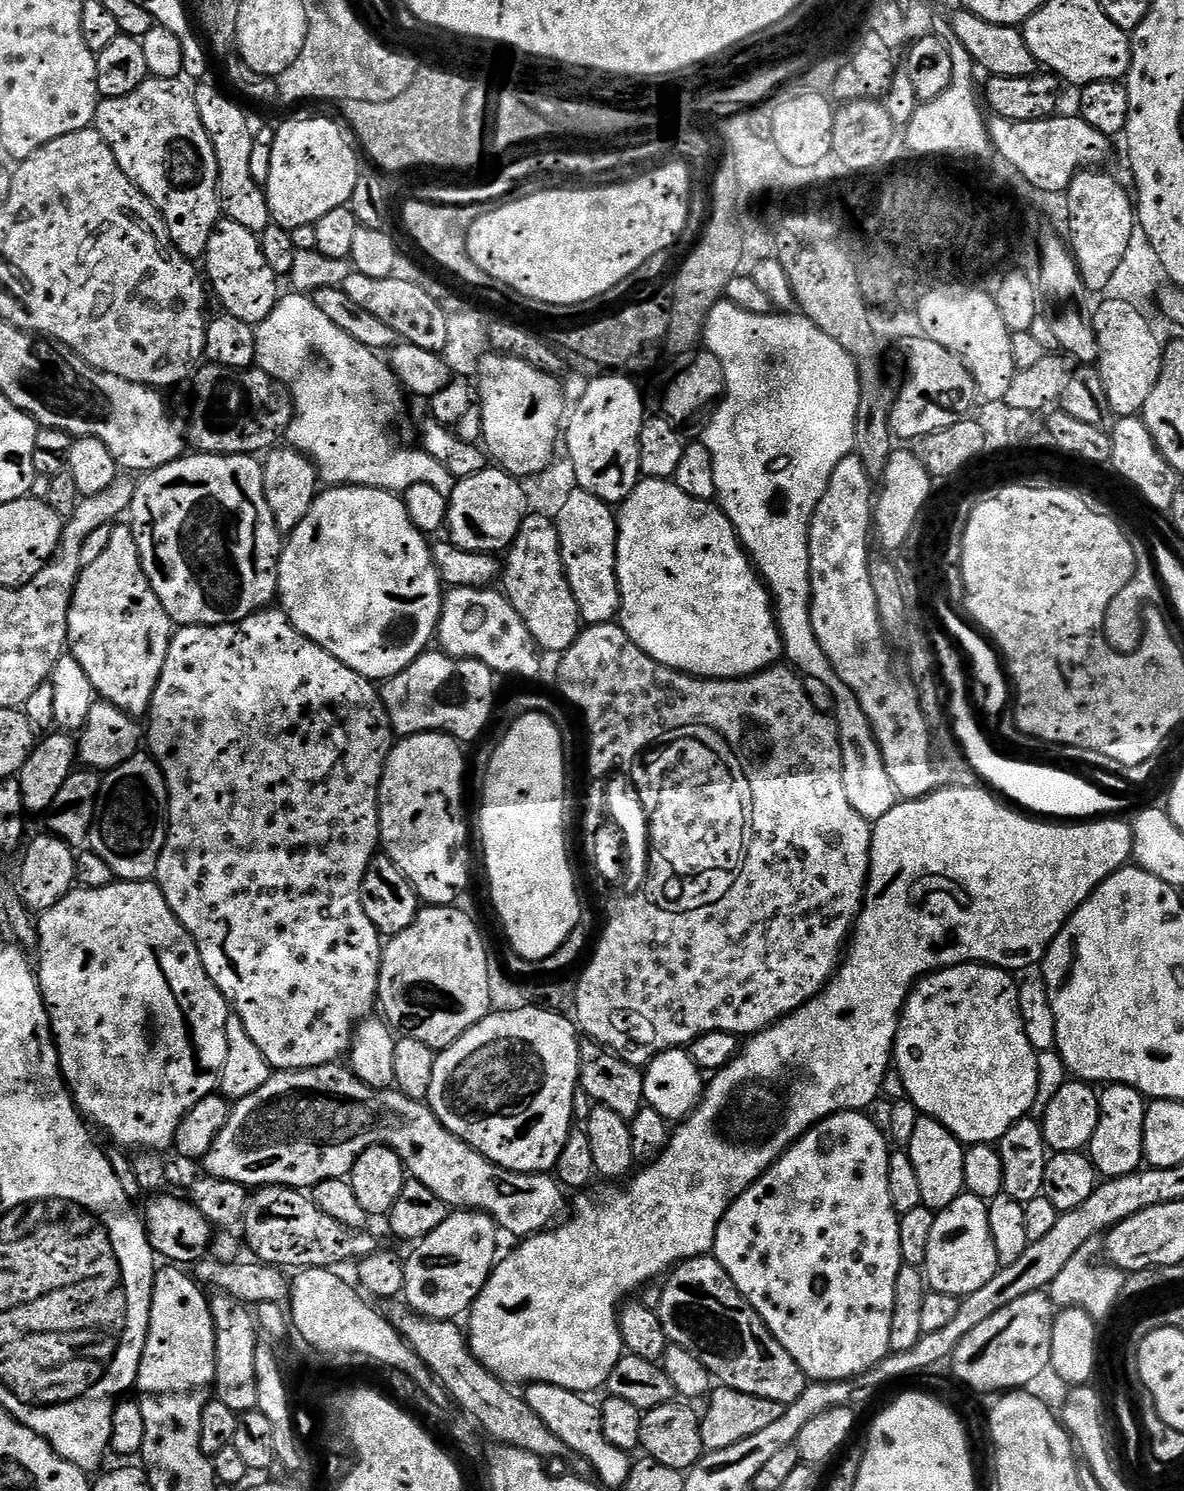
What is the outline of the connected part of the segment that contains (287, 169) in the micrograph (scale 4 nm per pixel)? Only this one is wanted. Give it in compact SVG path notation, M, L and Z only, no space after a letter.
M316 116L313 120L288 120L284 125L276 128L274 150L270 154L270 178L266 185L273 224L289 230L298 226L316 224L318 218L323 218L329 210L343 208L351 201L354 185L358 183L358 178L362 174L361 157L350 143L345 129L339 123L337 124L324 116Z

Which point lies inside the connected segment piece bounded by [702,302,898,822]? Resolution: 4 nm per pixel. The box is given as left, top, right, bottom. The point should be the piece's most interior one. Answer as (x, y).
(787, 413)

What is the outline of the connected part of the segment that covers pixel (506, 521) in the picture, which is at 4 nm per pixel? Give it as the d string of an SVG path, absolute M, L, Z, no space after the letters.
M486 466L478 474L470 474L470 478L457 480L447 498L447 539L471 552L500 554L511 548L524 517L530 512L521 481L499 466Z

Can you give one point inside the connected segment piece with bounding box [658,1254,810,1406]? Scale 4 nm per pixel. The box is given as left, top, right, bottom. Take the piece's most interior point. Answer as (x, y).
(701, 1310)

